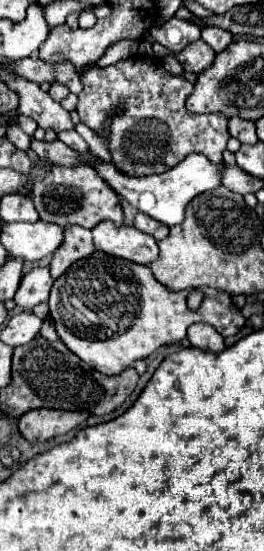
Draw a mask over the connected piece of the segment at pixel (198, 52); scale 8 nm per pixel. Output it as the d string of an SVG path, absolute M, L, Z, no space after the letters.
M201 39L187 45L181 53L173 53L185 67L185 71L191 73L201 73L207 67L211 67L211 63L215 61L215 51L211 51L211 47L207 47L207 43L203 43Z

